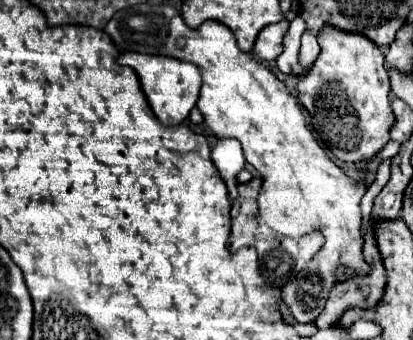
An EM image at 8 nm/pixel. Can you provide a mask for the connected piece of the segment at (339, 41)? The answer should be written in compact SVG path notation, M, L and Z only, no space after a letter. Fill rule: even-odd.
M326 24L318 34L318 44L322 48L320 56L308 70L308 74L302 76L298 84L298 100L308 110L312 128L320 136L322 144L338 158L346 162L362 162L370 160L382 146L390 140L388 130L394 122L392 108L390 108L390 78L388 70L384 66L384 54L382 50L368 40L364 34L340 30L332 24Z

